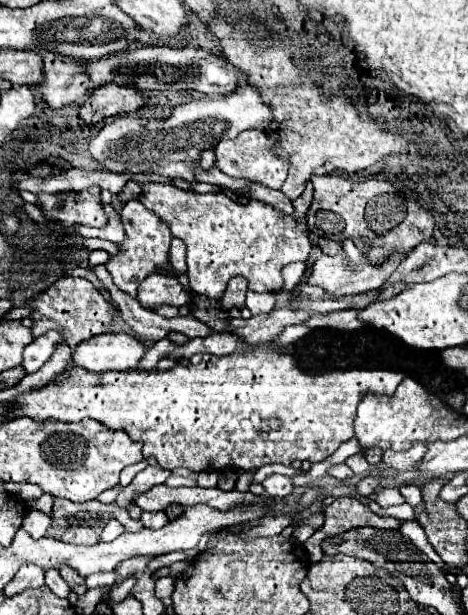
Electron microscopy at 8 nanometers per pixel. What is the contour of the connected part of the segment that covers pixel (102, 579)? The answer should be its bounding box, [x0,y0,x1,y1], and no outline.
[85,571,117,589]

